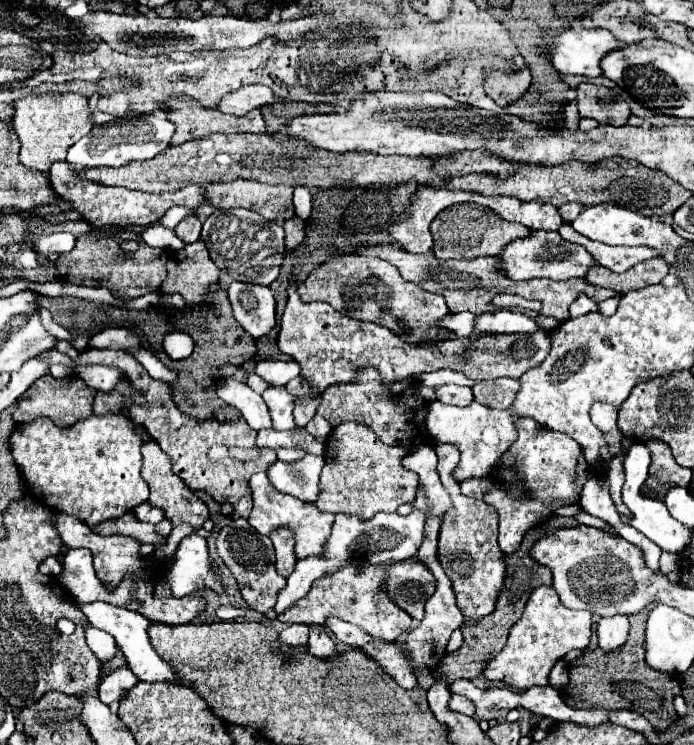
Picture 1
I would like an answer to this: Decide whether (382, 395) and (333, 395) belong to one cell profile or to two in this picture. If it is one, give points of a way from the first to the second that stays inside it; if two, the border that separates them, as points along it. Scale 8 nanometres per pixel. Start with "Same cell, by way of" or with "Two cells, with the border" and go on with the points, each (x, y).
Same cell, by way of (376, 387)

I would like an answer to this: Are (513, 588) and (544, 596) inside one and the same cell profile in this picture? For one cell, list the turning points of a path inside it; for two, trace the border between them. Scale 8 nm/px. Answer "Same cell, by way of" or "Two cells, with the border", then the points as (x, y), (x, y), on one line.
Two cells, with the border (487, 663), (506, 646), (508, 634), (512, 626), (521, 618), (527, 599), (532, 595), (532, 592), (543, 585), (553, 587)

